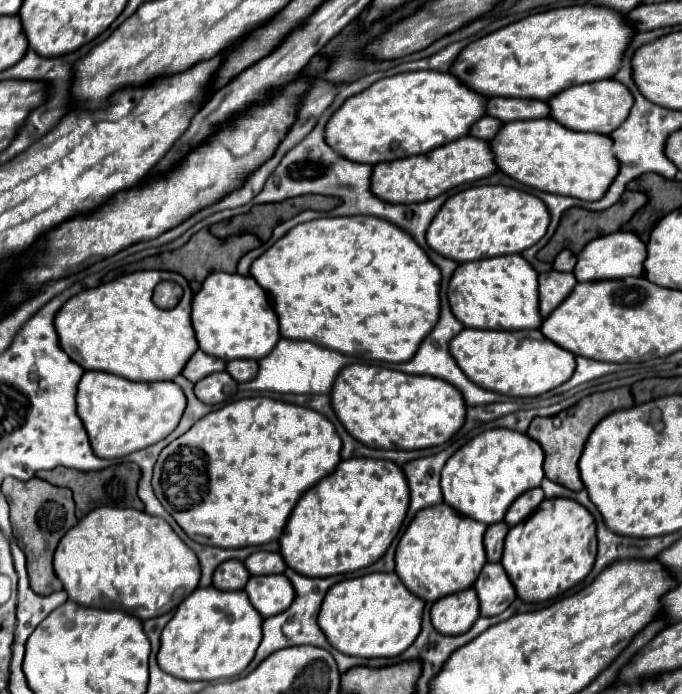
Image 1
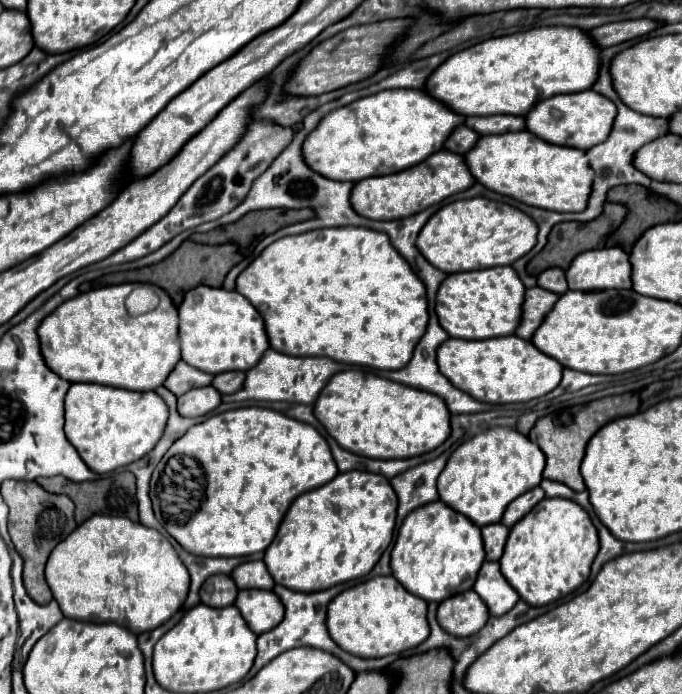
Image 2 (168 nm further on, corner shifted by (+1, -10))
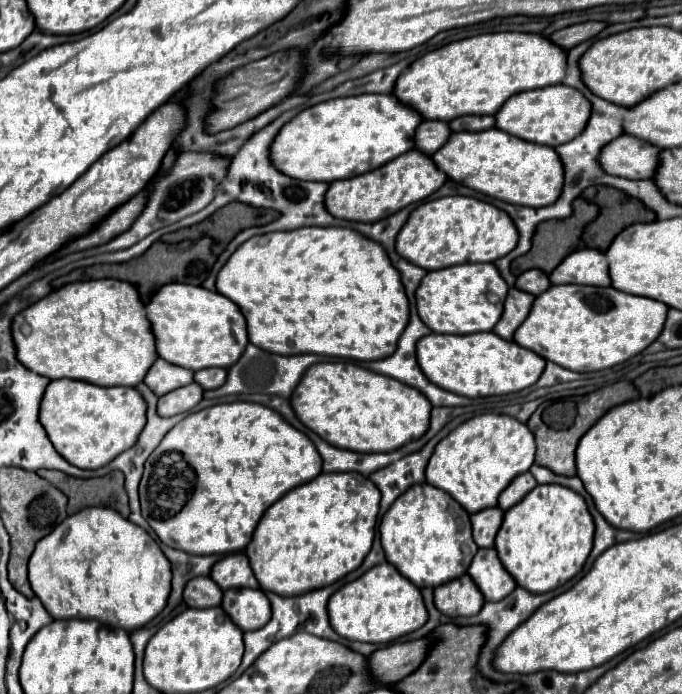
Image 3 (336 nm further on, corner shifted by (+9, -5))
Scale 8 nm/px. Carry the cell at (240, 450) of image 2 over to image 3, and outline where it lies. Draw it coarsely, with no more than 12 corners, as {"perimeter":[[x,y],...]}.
{"perimeter":[[260,403],[184,417],[148,457],[142,515],[168,547],[242,551],[322,471]]}

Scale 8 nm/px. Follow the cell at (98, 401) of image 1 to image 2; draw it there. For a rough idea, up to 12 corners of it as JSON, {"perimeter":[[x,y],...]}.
{"perimeter":[[72,384],[64,434],[96,474],[148,454],[156,392]]}

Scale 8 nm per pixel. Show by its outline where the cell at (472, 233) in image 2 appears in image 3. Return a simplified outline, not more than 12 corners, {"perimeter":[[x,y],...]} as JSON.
{"perimeter":[[474,197],[418,205],[396,251],[434,271],[494,263],[518,243]]}

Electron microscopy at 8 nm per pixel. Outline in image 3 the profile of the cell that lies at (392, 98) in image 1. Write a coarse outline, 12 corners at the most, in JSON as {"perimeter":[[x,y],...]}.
{"perimeter":[[392,93],[304,109],[272,163],[306,181],[356,177],[412,151],[424,117]]}

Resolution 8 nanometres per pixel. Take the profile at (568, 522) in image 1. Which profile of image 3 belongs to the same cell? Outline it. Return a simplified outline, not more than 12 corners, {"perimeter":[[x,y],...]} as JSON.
{"perimeter":[[536,485],[496,551],[518,587],[552,591],[592,551],[586,501]]}

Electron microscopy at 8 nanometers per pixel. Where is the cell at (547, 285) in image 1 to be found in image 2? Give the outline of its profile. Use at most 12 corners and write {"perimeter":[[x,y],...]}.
{"perimeter":[[528,288],[516,336],[530,340],[558,294]]}

